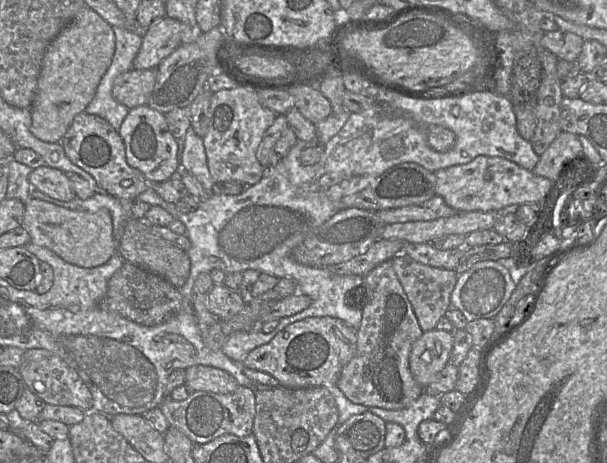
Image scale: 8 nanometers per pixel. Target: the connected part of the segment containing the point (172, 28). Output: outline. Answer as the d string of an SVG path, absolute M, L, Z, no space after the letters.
M165 16L142 31L142 45L133 69L155 69L181 44L182 24Z

